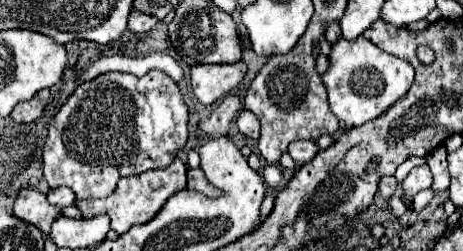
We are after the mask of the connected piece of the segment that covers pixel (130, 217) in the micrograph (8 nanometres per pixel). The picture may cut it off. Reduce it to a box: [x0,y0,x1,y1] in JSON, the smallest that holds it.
[76,158,186,234]

